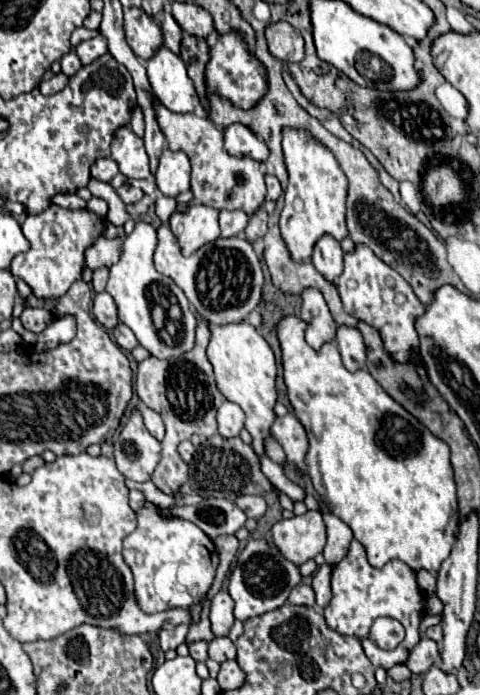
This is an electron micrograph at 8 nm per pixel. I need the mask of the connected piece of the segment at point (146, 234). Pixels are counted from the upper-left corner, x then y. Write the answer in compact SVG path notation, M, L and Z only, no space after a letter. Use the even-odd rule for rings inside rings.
M138 222L134 232L124 236L124 252L122 252L118 264L114 264L110 268L110 280L108 280L106 292L114 298L114 302L118 306L120 322L126 324L134 332L134 336L138 338L140 346L144 346L152 356L156 356L160 360L166 360L166 358L182 356L184 352L190 352L194 348L194 334L196 334L196 322L198 320L196 320L194 310L190 310L190 306L186 304L184 294L172 282L172 278L166 278L160 272L156 272L156 268L154 268L156 246L158 246L156 230L146 222ZM164 290L178 290L178 292L164 292ZM166 294L170 294L170 296L176 294L176 302L178 302L178 306L182 310L182 320L180 322L182 322L184 336L176 346L166 346L164 340L160 338L154 322L152 322L152 306L154 304L162 304L166 300Z

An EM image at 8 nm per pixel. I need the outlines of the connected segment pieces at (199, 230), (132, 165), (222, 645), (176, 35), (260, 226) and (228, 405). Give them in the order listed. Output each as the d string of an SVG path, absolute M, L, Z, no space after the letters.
M188 204L170 216L170 230L178 238L184 256L190 256L200 246L220 238L218 210L204 204Z
M122 126L116 130L112 140L112 158L116 160L120 172L126 178L142 180L150 176L150 164L148 154L144 150L144 142L130 130L130 126Z
M222 636L222 638L214 638L210 644L208 644L208 656L216 662L226 662L226 660L234 660L236 658L236 648L232 644L230 638Z
M164 10L164 22L162 22L162 34L164 34L164 46L168 50L172 50L174 54L180 56L180 46L182 46L182 38L184 32L180 30L180 26L176 24L176 20L172 18L170 10Z
M264 206L256 212L256 214L252 214L250 216L250 222L248 222L248 226L246 226L246 230L244 230L244 238L250 242L250 244L254 244L254 240L256 238L264 238L264 234L266 234L266 222L268 222L268 214L266 214L266 210L264 210Z
M224 402L218 408L218 432L224 438L238 436L244 428L244 412L234 402Z

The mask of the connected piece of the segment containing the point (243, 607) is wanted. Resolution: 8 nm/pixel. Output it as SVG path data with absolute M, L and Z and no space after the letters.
M264 538L248 540L246 546L236 556L236 568L232 570L230 582L228 582L228 592L236 602L234 616L244 622L248 618L280 608L288 600L290 590L300 582L302 582L302 576L298 566L286 560L274 544L266 542Z

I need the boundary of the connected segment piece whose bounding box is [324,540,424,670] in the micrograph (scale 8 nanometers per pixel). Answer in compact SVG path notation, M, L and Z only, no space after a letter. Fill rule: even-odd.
M352 540L348 554L342 558L342 562L338 562L332 568L332 600L324 608L324 618L332 630L346 634L346 636L360 638L370 662L376 668L382 666L388 670L394 664L406 662L410 648L414 648L418 644L418 640L420 640L418 624L422 618L422 606L424 606L424 596L422 596L420 588L416 586L416 574L412 574L412 570L408 570L408 566L392 560L384 568L372 568L366 560L366 554L364 554L364 548L360 546L360 542ZM378 616L396 618L406 628L404 642L400 646L396 646L394 650L380 650L374 642L368 640L368 630Z

